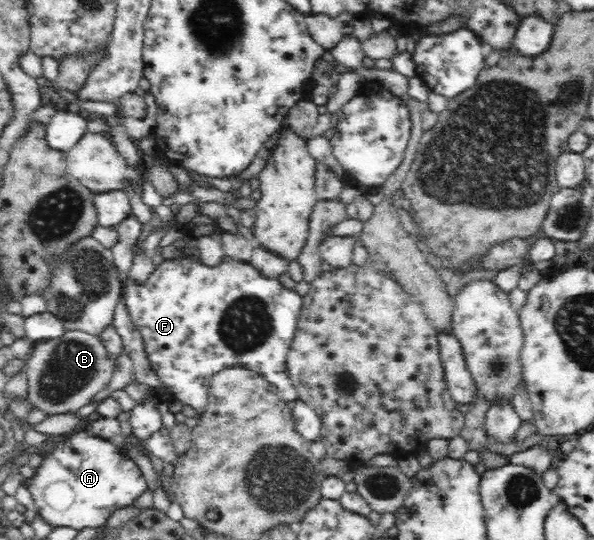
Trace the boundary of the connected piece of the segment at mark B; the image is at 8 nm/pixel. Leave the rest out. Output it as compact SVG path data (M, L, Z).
M65 330L61 337L36 342L30 356L25 360L29 401L33 408L45 412L47 416L75 413L89 403L96 393L107 388L115 367L116 359L109 356L109 350L99 336L83 330Z

